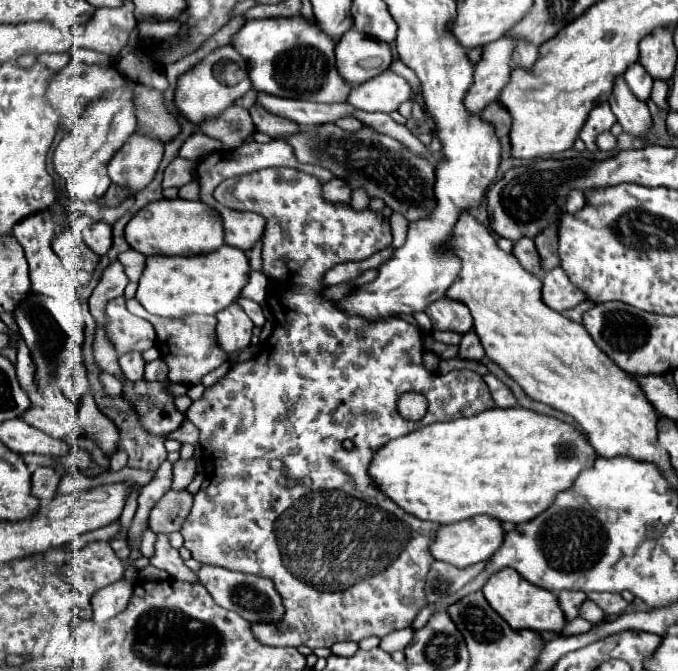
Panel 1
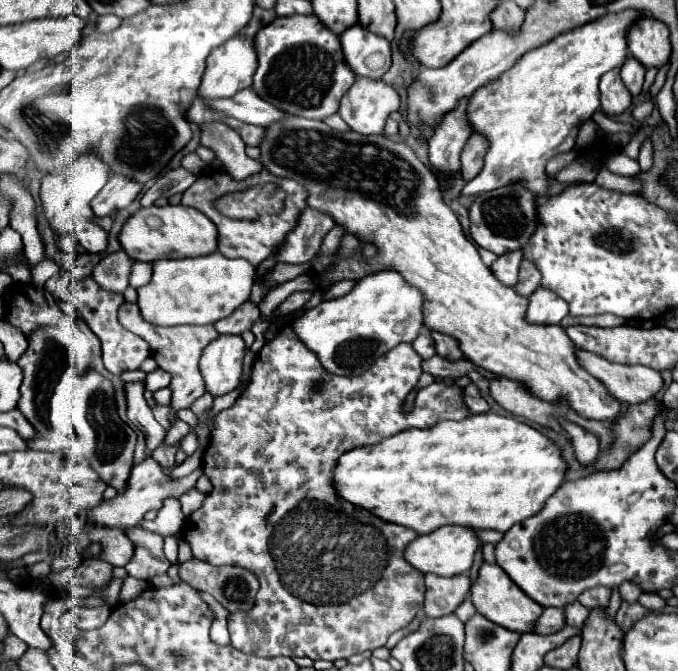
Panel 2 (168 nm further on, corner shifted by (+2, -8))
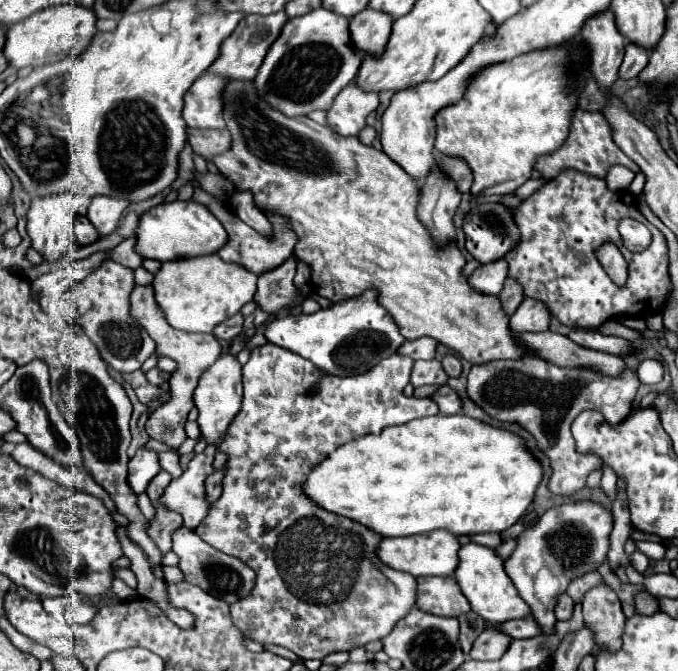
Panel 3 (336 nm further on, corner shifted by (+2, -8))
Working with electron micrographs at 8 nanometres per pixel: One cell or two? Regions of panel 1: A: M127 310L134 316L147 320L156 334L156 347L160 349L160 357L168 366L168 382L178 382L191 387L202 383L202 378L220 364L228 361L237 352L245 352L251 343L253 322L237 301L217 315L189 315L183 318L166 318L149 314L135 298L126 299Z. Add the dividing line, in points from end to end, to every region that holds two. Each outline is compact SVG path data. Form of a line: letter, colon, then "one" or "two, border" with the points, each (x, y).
A: two, border (216, 315), (216, 344), (228, 357)

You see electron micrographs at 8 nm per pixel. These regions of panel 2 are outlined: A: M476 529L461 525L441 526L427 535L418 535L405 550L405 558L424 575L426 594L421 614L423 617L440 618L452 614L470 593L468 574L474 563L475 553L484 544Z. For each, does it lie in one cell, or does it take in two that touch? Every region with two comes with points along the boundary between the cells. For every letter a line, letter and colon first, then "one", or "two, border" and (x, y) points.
A: two, border (467, 573), (443, 576), (427, 572), (424, 575)

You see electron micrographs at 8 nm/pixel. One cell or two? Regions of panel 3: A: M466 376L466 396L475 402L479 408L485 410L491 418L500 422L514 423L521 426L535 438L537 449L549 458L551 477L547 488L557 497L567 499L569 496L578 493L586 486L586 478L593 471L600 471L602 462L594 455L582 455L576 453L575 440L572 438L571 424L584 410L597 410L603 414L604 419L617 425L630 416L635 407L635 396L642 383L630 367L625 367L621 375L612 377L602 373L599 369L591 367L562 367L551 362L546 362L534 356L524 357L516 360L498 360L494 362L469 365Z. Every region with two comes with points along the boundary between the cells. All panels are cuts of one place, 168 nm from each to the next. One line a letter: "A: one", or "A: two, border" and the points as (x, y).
A: one

